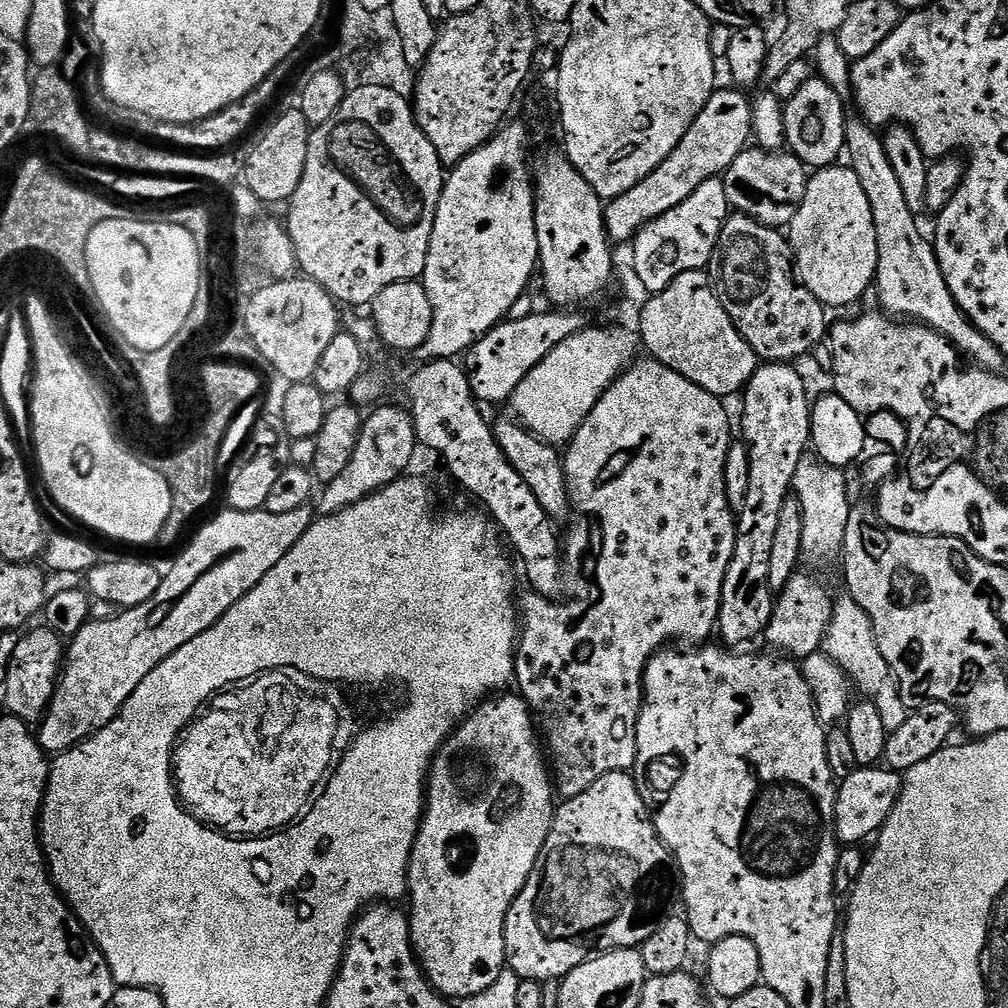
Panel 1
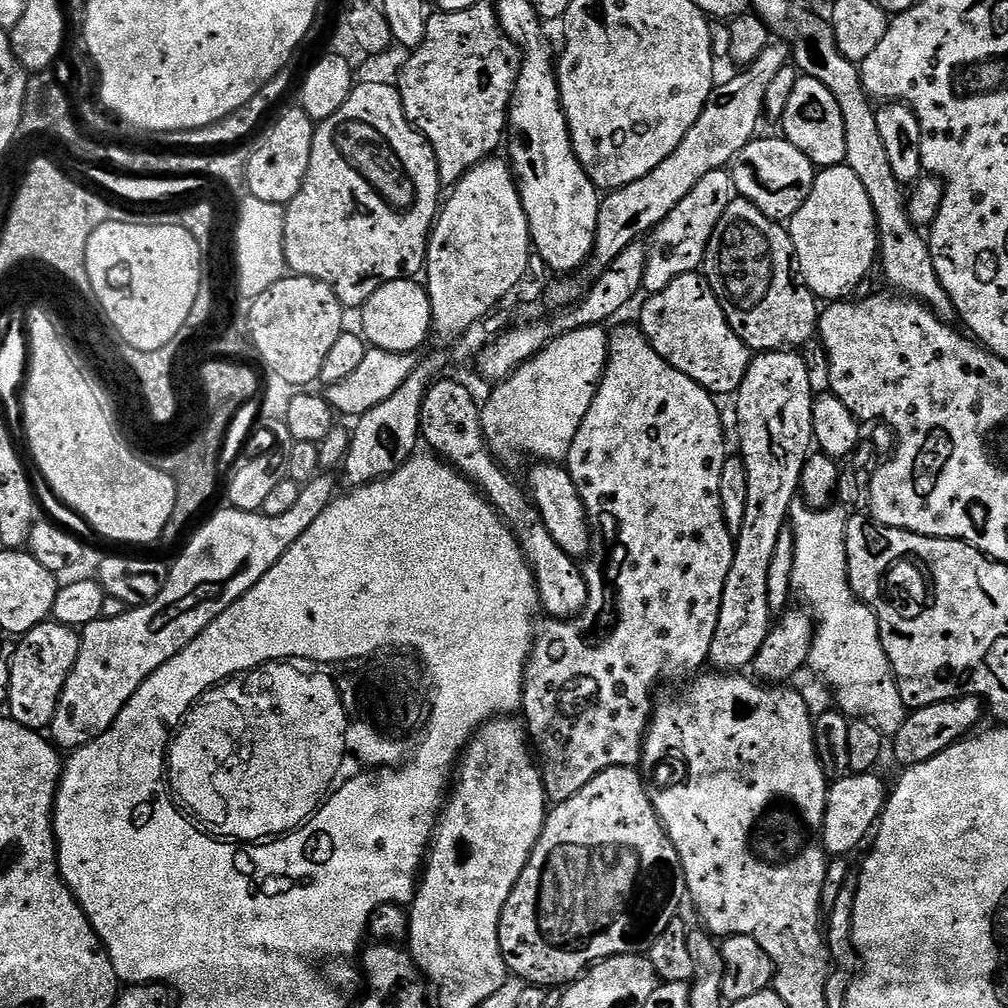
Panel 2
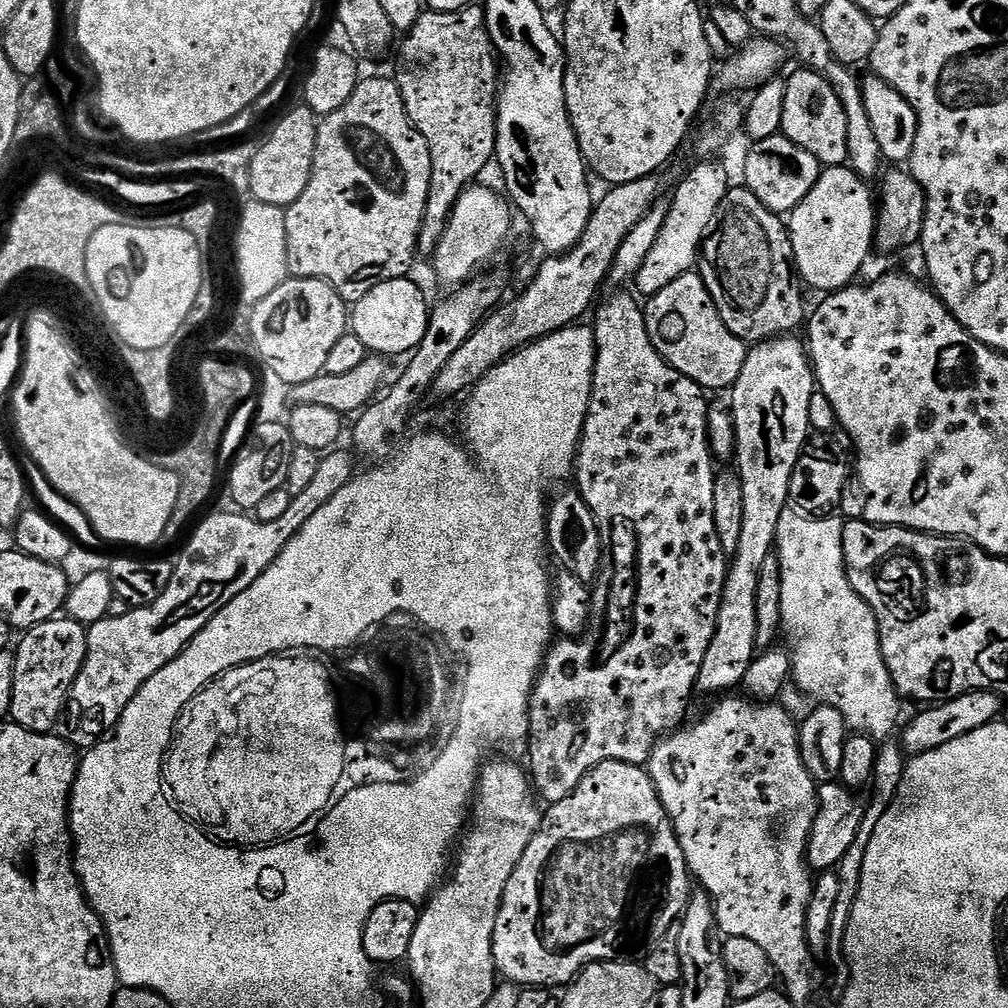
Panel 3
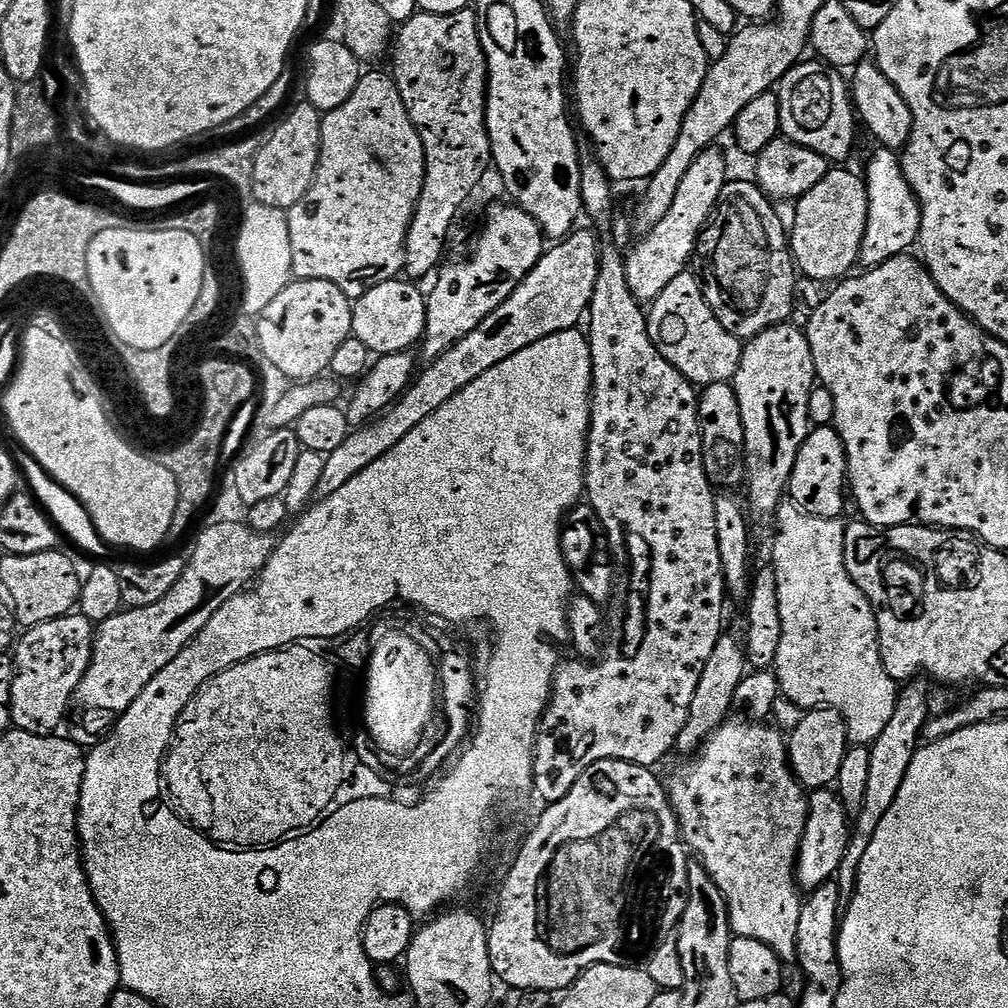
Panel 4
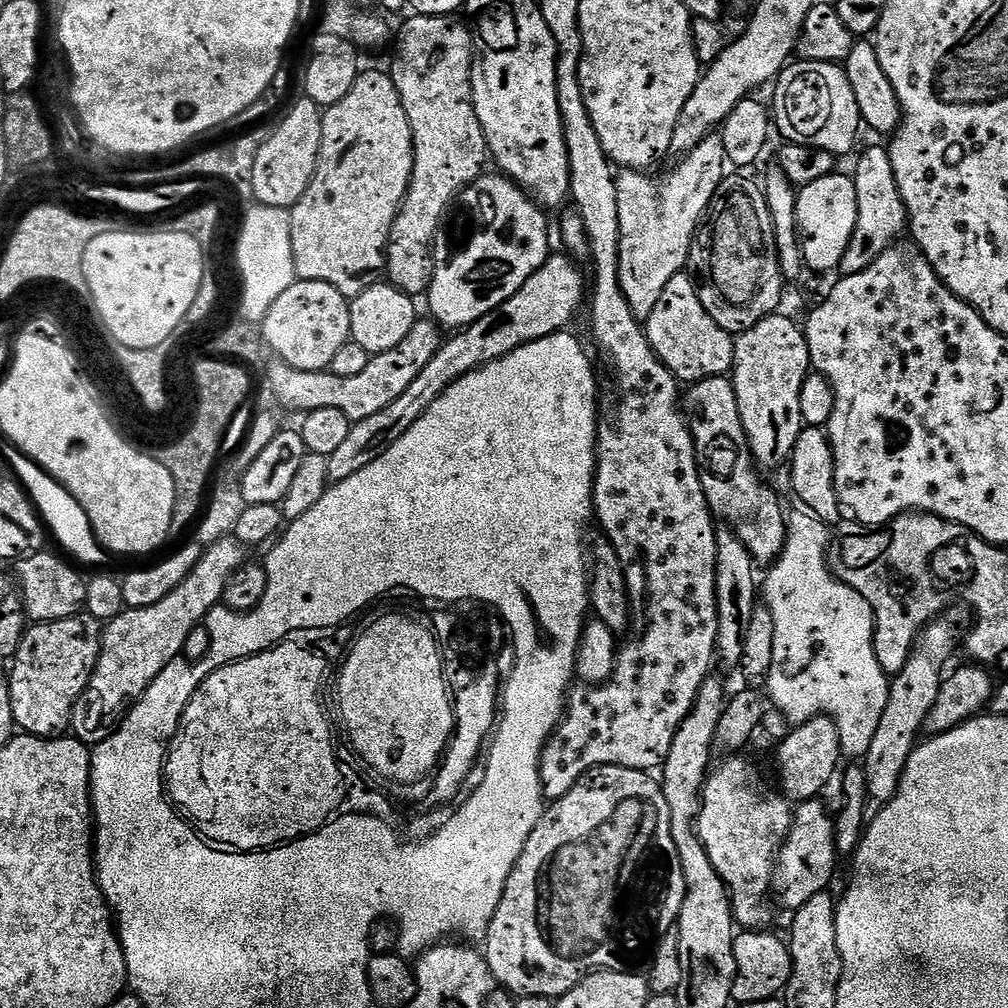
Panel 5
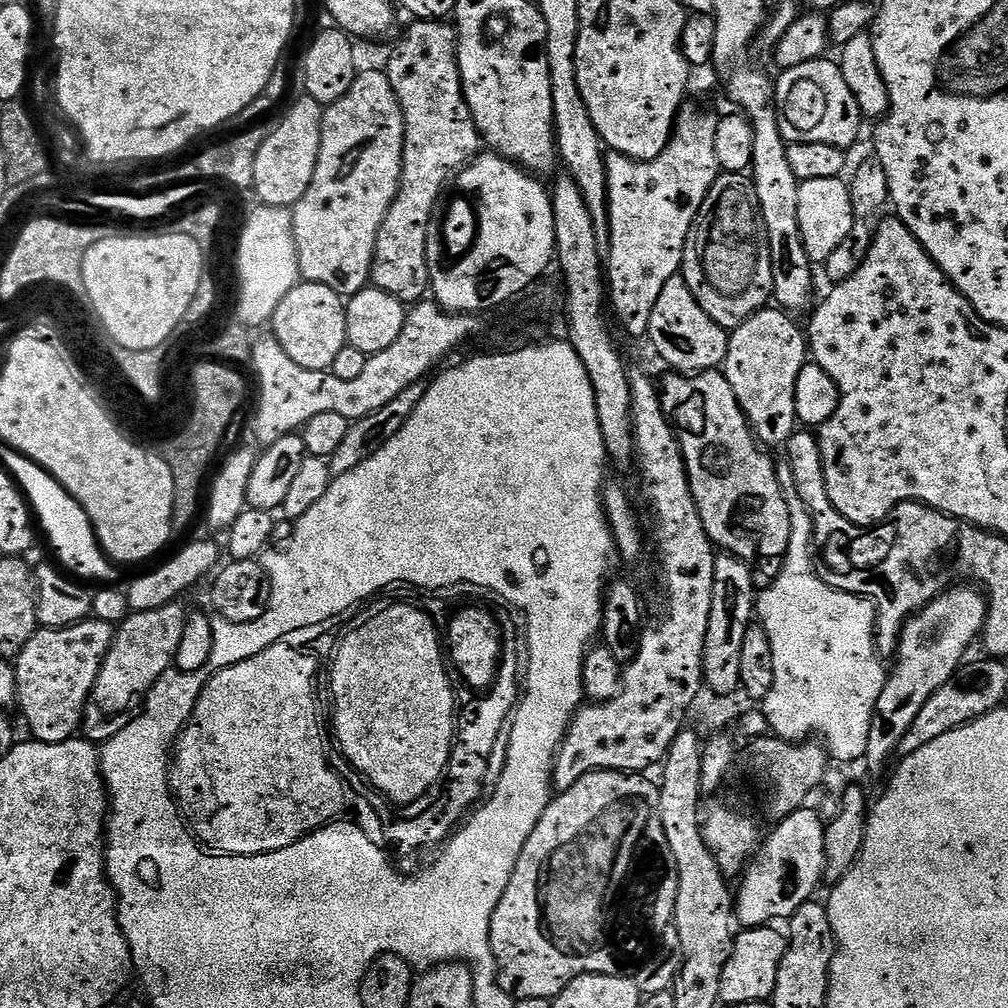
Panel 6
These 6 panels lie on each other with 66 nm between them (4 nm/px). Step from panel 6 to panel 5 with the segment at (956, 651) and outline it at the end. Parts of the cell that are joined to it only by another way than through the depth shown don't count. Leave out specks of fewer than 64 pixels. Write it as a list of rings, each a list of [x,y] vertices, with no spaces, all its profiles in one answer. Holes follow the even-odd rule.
[[[949,610],[924,627],[912,647],[906,666],[902,666],[902,670],[891,681],[886,710],[882,710],[882,722],[878,722],[874,742],[870,742],[870,750],[862,758],[868,799],[864,805],[865,821],[872,821],[894,798],[902,774],[906,770],[906,762],[912,757],[912,750],[921,739],[924,723],[936,704],[942,677],[946,672],[944,663],[955,654],[956,643],[960,640],[960,623],[963,622],[964,616],[956,611]]]

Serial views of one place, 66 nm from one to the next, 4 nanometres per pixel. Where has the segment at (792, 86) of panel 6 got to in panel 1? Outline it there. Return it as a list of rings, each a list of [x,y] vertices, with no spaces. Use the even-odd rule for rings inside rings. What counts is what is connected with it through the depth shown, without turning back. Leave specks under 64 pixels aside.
[[[813,78],[794,94],[794,98],[784,104],[787,147],[809,169],[819,170],[837,163],[836,160],[845,151],[844,116],[845,101],[824,80]]]

